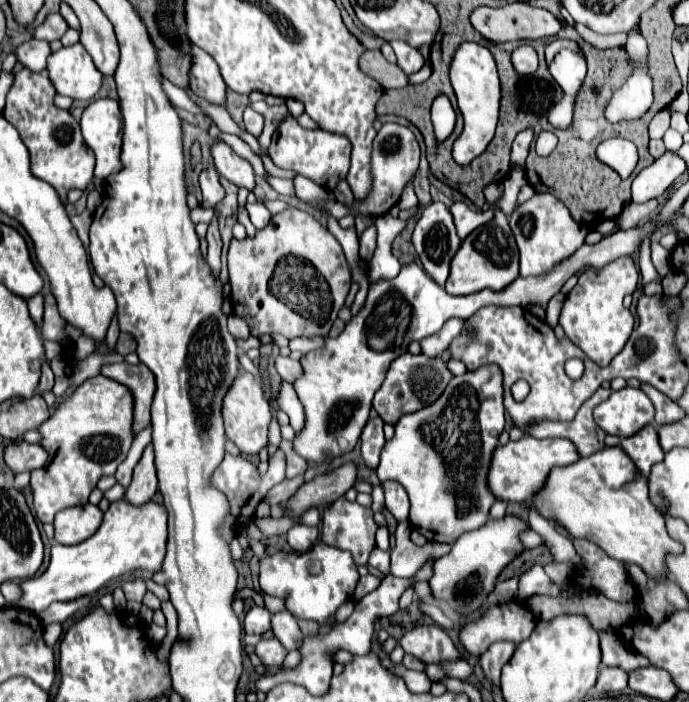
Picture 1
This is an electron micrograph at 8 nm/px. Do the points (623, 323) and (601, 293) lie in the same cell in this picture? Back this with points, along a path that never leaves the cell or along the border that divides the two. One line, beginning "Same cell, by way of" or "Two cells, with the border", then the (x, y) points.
Same cell, by way of (611, 309)

